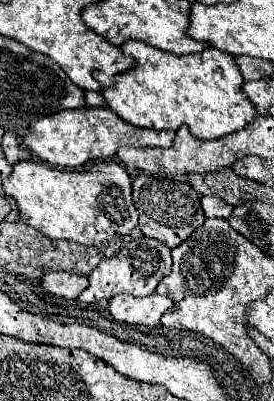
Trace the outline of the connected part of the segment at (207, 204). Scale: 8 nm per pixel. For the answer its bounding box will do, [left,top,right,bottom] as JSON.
[201,196,233,218]

